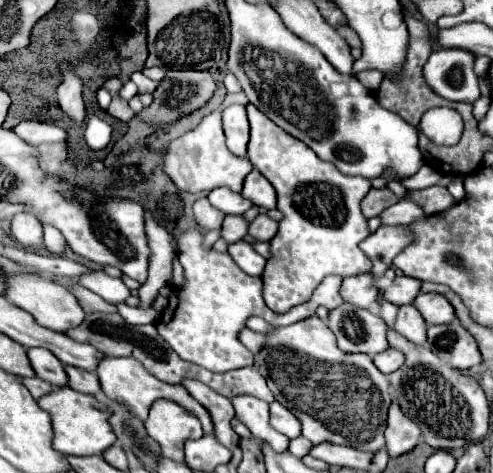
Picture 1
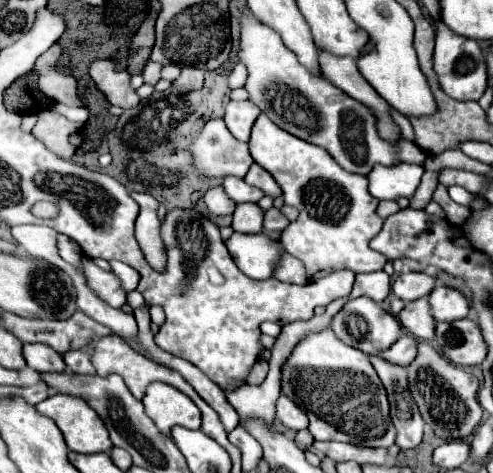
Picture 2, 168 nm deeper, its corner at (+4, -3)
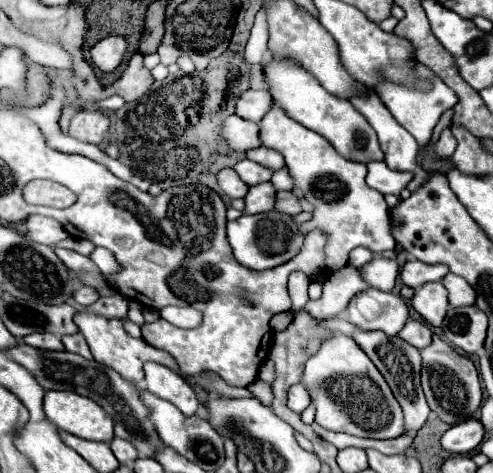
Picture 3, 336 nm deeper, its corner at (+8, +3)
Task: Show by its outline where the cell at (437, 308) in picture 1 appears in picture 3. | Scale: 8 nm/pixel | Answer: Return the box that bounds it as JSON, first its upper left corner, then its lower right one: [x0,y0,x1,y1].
[442,273,476,307]

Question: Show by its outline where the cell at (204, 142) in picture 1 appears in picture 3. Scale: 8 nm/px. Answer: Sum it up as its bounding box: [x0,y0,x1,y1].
[220,115,260,151]

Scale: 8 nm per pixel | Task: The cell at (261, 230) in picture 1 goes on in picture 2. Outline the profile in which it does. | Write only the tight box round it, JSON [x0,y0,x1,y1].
[264,207,288,233]

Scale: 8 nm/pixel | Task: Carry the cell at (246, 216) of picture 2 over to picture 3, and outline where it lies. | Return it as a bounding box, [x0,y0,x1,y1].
[244,183,274,215]

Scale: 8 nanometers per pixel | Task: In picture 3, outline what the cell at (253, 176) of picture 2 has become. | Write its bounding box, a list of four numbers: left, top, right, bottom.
[246,147,284,171]

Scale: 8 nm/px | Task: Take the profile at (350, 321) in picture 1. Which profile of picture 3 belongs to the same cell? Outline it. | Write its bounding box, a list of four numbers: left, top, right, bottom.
[344,287,408,337]

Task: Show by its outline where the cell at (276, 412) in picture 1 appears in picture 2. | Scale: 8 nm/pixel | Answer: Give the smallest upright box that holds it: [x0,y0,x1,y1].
[276,395,308,431]

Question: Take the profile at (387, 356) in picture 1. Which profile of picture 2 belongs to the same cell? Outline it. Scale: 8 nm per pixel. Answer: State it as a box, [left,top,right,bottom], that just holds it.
[380,335,418,365]

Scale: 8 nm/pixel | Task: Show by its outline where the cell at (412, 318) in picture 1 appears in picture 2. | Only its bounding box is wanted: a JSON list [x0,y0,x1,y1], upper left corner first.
[398,297,436,339]

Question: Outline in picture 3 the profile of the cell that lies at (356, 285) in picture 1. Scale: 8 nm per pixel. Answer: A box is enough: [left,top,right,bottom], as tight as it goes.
[360,257,398,291]

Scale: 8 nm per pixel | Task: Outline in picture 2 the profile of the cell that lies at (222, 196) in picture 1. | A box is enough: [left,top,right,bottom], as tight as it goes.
[224,177,264,203]

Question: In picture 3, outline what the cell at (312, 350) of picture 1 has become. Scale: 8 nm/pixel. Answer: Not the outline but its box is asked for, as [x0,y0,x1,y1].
[304,333,404,439]

